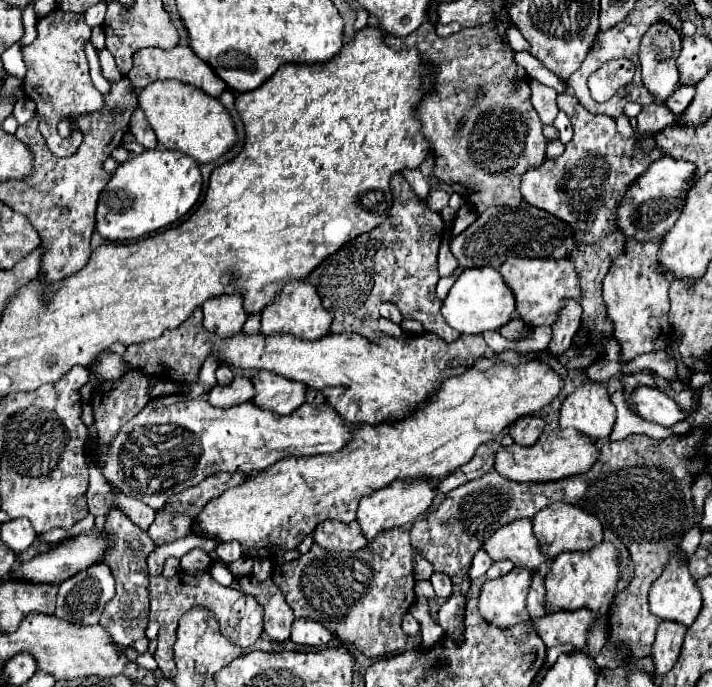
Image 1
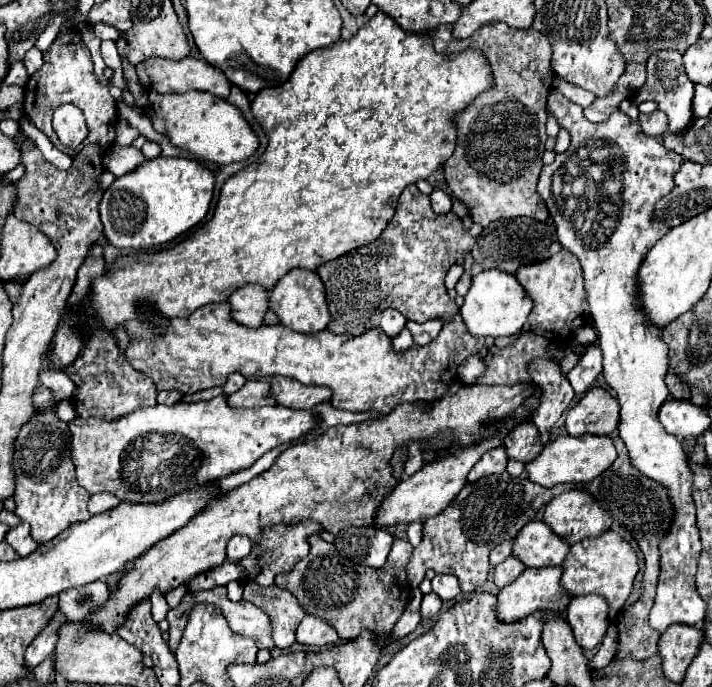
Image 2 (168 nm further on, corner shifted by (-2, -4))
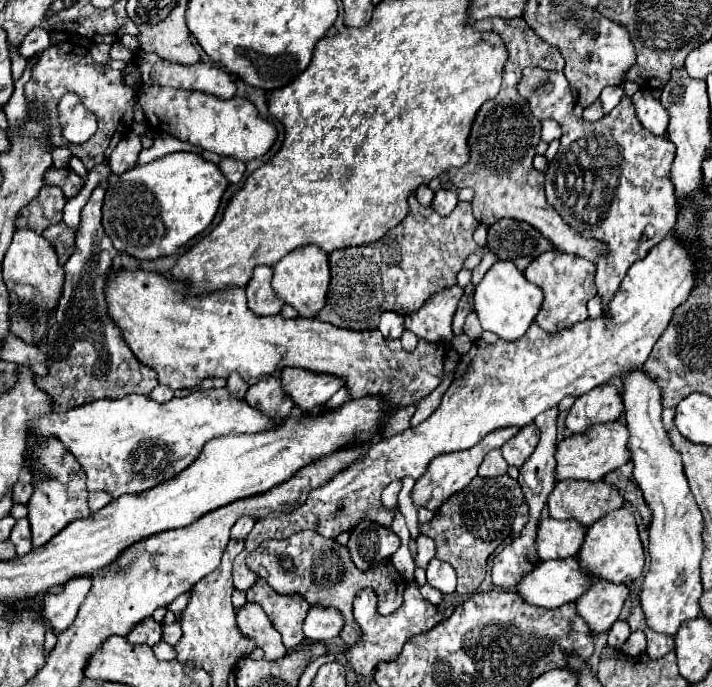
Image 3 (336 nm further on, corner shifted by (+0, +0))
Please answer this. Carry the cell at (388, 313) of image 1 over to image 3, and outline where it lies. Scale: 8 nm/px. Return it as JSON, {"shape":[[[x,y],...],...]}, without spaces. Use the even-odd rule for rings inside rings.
{"shape":[[[385,312],[381,316],[381,322],[379,322],[379,330],[385,338],[393,340],[393,338],[401,338],[403,334],[403,316],[395,314],[395,312]]]}

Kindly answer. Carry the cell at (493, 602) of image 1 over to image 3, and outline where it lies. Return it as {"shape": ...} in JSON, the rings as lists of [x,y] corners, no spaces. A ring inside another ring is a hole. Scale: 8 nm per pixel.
{"shape":[[[563,558],[541,562],[541,566],[517,584],[517,592],[533,606],[557,608],[577,600],[591,584],[591,576],[583,576],[583,568],[579,568],[577,558]]]}

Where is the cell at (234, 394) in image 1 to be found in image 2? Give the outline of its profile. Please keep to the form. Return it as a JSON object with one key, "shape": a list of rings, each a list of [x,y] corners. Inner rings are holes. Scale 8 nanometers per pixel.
{"shape":[[[247,380],[239,392],[227,396],[227,404],[233,408],[253,408],[273,404],[269,396],[269,384],[265,380]]]}

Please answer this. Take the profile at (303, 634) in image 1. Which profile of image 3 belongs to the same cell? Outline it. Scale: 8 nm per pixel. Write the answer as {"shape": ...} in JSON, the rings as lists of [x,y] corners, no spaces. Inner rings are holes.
{"shape":[[[311,606],[305,624],[303,624],[303,632],[305,638],[313,640],[313,642],[327,642],[335,636],[339,636],[343,628],[343,616],[339,610],[335,608],[323,608],[323,606]]]}

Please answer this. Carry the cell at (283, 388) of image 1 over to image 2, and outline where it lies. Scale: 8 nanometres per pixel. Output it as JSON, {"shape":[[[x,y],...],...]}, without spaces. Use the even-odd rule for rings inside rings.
{"shape":[[[273,376],[271,392],[277,404],[293,410],[313,410],[315,404],[327,402],[331,398],[329,388],[323,386],[305,386],[293,378]]]}

